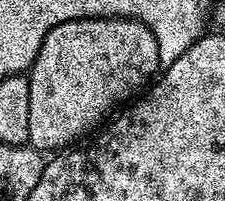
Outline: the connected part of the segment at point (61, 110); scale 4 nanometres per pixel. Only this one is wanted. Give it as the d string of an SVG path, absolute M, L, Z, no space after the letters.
M80 18L51 28L33 65L27 71L31 88L28 145L42 152L57 152L62 148L72 147L81 140L76 138L83 137L96 122L104 123L105 114L112 115L134 95L144 91L160 66L159 44L155 44L155 36L134 18Z

